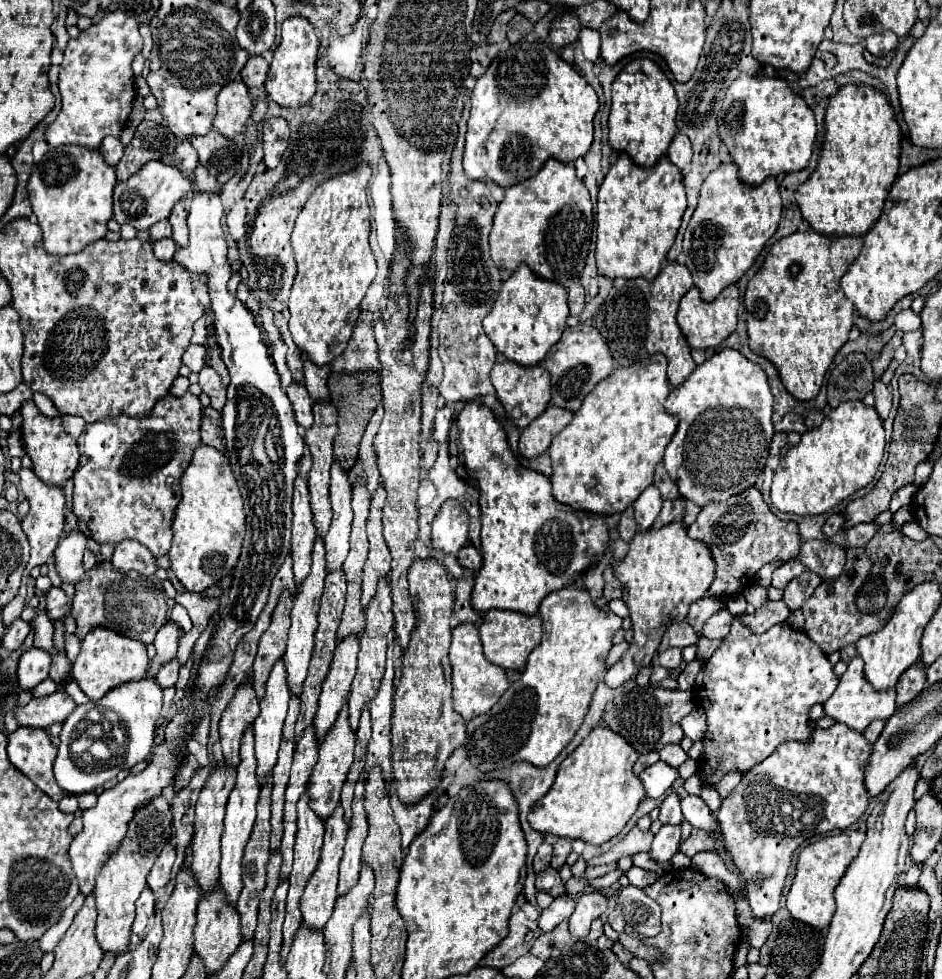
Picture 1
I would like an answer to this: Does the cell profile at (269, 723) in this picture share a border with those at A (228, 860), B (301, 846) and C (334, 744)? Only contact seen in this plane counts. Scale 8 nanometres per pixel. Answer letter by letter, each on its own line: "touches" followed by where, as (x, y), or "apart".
A: touches (255, 755)
B: apart
C: apart

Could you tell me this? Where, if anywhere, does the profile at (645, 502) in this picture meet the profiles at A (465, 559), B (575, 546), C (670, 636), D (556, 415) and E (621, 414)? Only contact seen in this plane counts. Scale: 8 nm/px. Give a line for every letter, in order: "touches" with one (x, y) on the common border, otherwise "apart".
A: apart
B: apart
C: apart
D: apart
E: touches (641, 493)

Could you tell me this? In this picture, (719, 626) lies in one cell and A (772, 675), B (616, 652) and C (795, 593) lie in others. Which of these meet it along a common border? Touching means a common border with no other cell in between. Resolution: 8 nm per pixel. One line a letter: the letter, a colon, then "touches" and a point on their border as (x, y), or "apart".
A: touches (729, 629)
B: apart
C: apart

